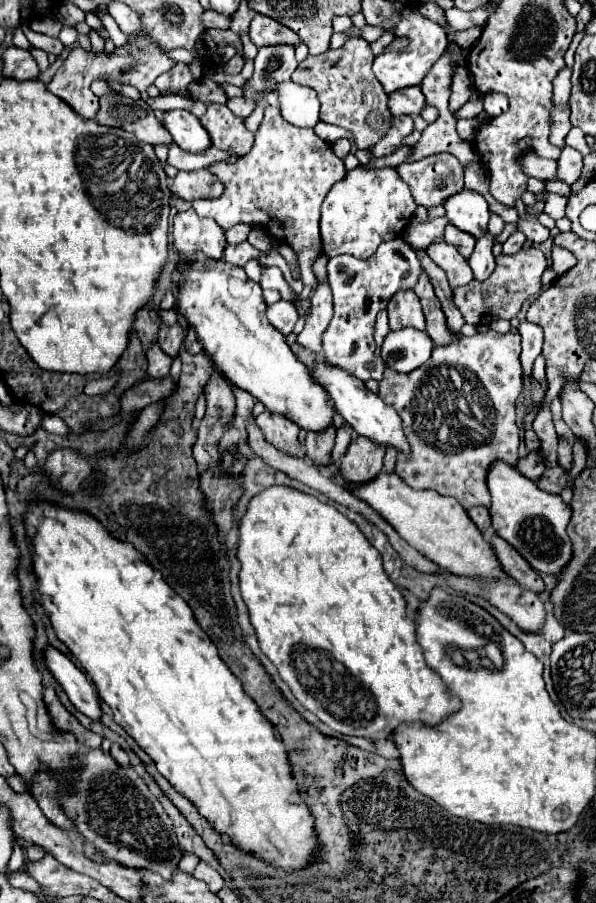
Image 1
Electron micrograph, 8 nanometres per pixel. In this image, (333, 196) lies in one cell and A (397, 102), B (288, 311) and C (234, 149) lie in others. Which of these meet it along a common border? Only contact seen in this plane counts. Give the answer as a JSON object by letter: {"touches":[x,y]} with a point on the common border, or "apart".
{"A":"apart","B":"apart","C":"apart"}

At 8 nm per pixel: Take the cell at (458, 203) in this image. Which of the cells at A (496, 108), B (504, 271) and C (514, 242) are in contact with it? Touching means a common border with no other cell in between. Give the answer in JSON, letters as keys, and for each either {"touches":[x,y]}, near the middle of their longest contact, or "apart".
{"A":"apart","B":"apart","C":"apart"}

